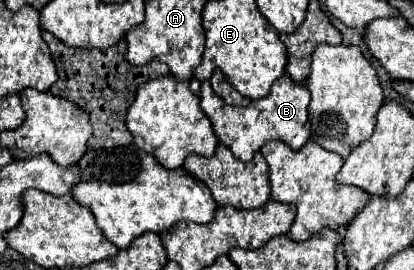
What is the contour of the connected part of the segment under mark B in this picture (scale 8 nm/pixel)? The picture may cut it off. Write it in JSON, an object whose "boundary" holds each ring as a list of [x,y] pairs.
{"boundary":[[[283,75],[269,91],[269,95],[251,101],[247,107],[227,105],[219,95],[213,93],[209,81],[201,83],[201,107],[207,113],[207,117],[213,123],[213,129],[217,133],[217,139],[227,145],[233,155],[241,161],[249,161],[255,151],[259,151],[267,141],[279,139],[291,149],[301,149],[309,137],[309,101],[311,93],[307,91],[305,83],[293,81],[289,75]]]}

